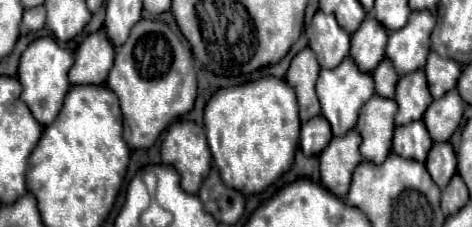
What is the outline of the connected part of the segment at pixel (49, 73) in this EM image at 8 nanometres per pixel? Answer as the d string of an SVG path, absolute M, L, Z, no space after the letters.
M38 37L32 41L26 51L20 57L18 67L18 81L22 83L22 97L32 115L38 123L52 123L56 119L56 113L60 111L60 105L64 101L64 93L70 89L68 81L68 69L72 67L74 57L62 49L52 37Z

